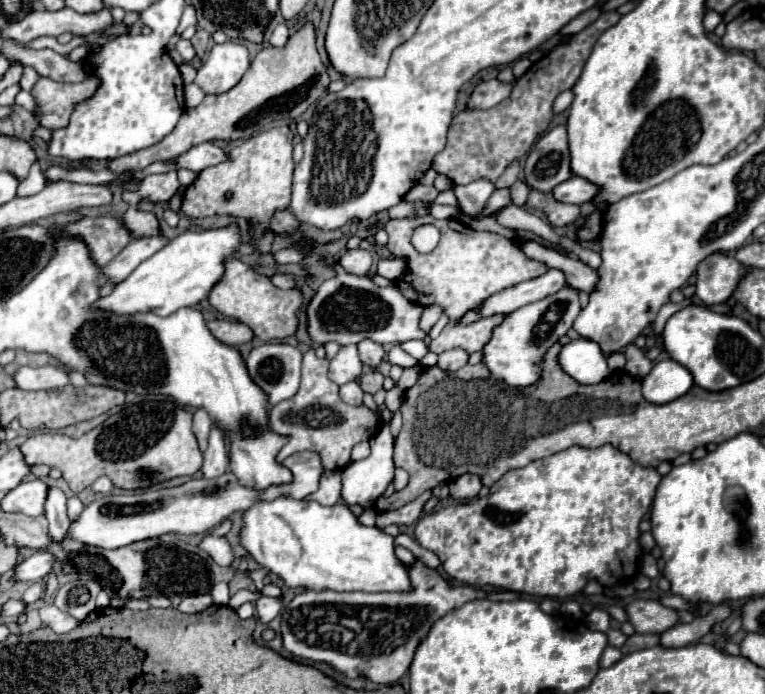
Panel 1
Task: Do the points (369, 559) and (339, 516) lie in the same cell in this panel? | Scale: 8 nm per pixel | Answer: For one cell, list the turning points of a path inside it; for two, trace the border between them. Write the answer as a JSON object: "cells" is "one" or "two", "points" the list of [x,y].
{"cells":"one","points":[[357,538]]}

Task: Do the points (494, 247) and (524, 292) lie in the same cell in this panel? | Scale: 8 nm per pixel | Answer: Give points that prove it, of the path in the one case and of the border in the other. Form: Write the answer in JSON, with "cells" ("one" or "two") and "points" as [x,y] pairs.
{"cells":"two","points":[[460,318],[468,310],[480,306],[488,296],[504,290],[504,288],[515,286],[520,282],[533,280],[545,274],[549,269]]}

